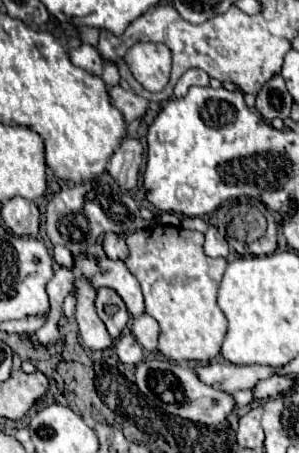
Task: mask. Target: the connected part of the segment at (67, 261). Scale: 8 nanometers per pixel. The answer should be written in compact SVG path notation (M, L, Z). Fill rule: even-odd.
M55 245L53 247L53 259L61 265L61 267L67 267L67 269L73 269L73 255L71 255L71 251L67 249L67 247L63 247L63 245Z

